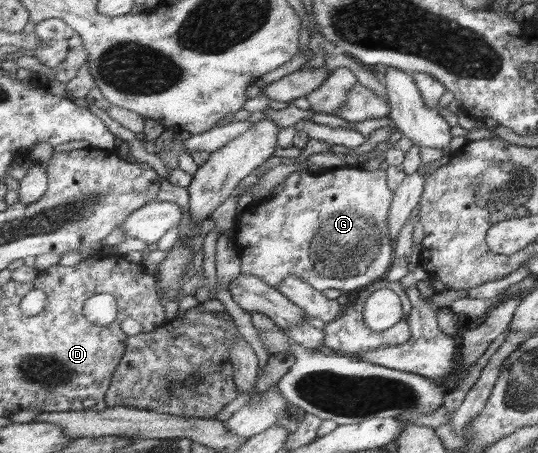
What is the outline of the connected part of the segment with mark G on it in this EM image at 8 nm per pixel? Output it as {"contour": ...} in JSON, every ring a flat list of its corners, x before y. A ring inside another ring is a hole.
{"contour":[[357,166,336,167,322,173,297,170,283,182,283,190,275,197,253,202,237,217,232,240,241,256,241,270,258,276,265,284,277,288,288,278,298,276,315,290,336,288,342,292,357,290,383,280,395,260,395,241,390,234,390,208,394,194,389,188,386,172,367,172]]}

